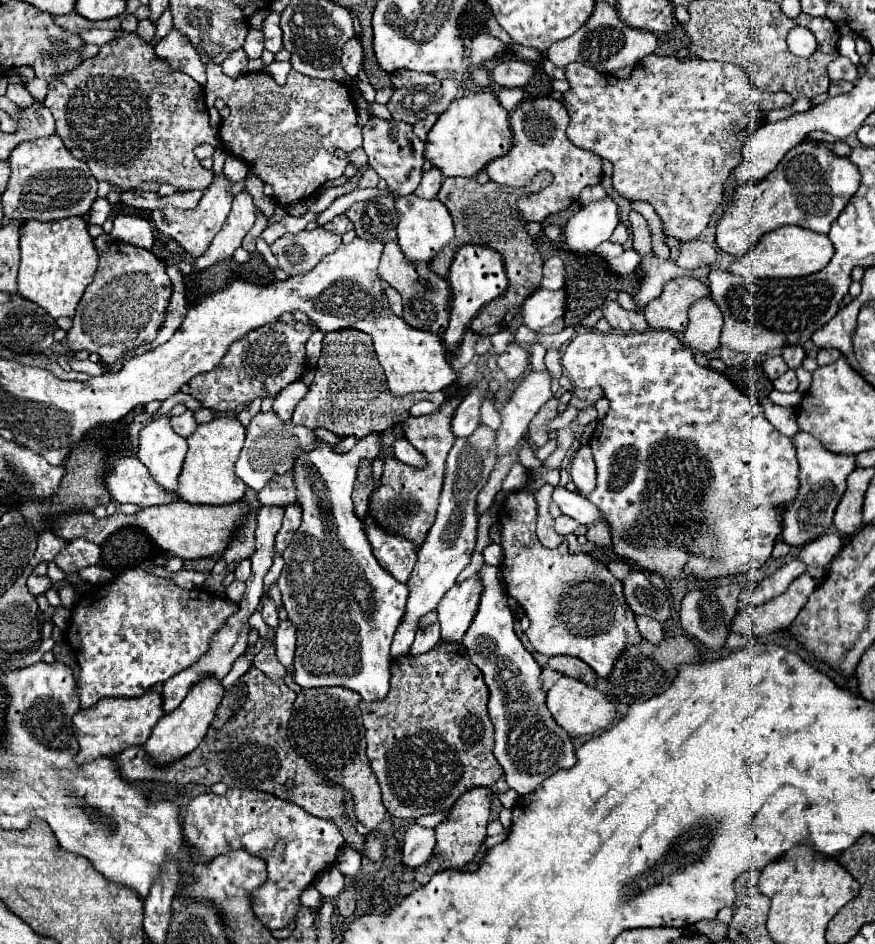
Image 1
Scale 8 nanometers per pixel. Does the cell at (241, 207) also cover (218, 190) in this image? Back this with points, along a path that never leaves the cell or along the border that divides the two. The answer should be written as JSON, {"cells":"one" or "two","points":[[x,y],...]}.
{"cells":"two","points":[[191,258],[201,256],[210,247],[214,236],[220,231],[230,213],[234,196]]}

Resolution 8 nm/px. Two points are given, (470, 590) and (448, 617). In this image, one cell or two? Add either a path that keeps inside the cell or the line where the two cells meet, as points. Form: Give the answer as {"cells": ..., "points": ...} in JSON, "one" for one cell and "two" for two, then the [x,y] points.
{"cells":"one","points":[[458,605]]}

